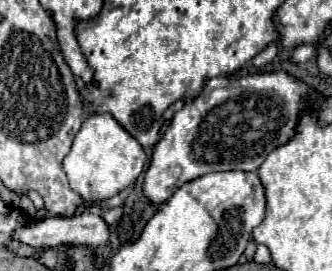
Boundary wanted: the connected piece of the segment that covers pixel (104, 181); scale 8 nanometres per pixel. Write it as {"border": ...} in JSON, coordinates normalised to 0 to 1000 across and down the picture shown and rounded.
{"border":[[[265,417],[241,483],[223,506],[211,565],[193,579],[193,631],[211,690],[247,720],[253,753],[343,727],[410,668],[440,601],[428,535],[331,424],[331,417]]]}

